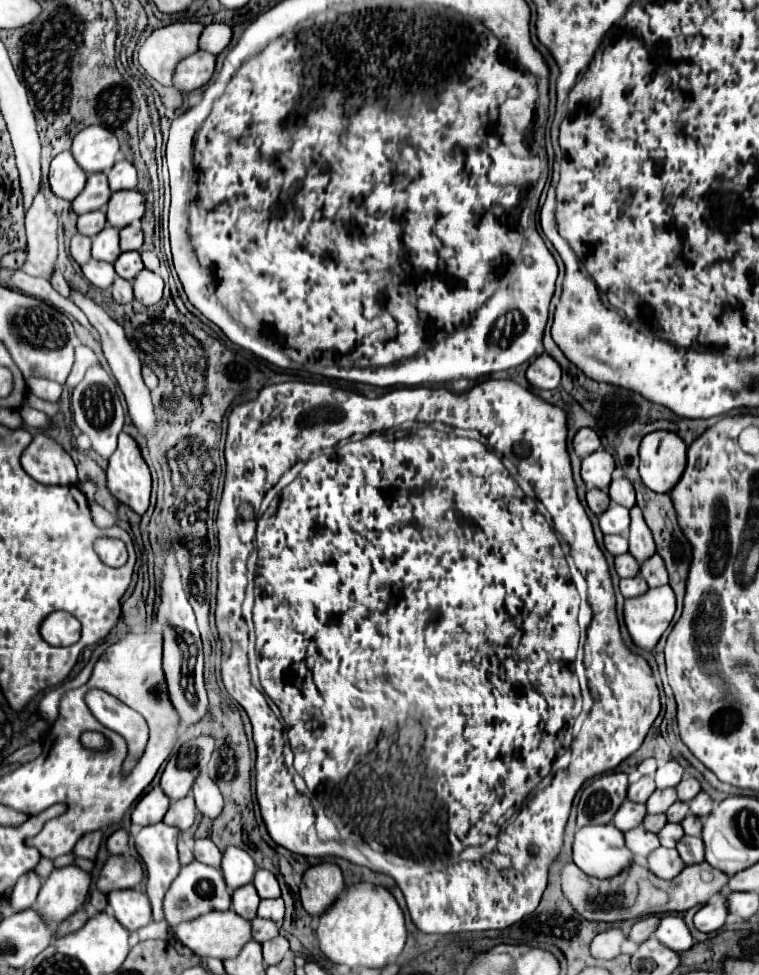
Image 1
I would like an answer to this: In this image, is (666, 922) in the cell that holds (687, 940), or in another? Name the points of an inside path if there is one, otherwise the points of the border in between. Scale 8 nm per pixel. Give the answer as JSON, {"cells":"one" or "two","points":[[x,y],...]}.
{"cells":"one","points":[[677,930]]}

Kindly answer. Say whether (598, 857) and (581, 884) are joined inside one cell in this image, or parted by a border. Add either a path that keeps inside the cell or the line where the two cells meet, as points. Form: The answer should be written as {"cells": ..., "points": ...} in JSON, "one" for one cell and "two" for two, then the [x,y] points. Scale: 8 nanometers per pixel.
{"cells":"two","points":[[572,862],[578,865],[579,869],[582,869],[587,875],[595,876],[597,879],[607,880],[612,878],[612,876],[619,876]]}

